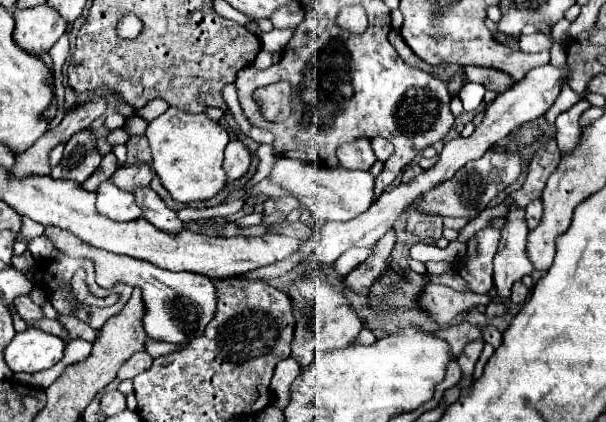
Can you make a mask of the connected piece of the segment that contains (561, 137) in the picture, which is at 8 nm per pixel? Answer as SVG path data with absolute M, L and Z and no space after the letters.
M582 98L580 102L576 102L570 110L562 112L558 118L556 118L556 128L558 128L558 136L556 136L556 142L558 142L558 150L560 150L560 156L564 154L570 154L578 140L580 140L580 124L578 124L578 118L584 110L590 108L590 102L586 98Z

